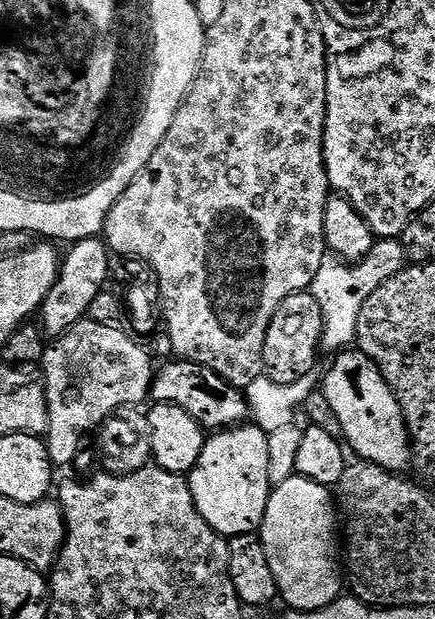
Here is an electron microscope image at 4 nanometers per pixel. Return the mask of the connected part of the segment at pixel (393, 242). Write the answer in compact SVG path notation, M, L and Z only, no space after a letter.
M395 237L380 238L360 263L348 265L334 257L323 260L321 269L317 269L317 277L311 283L309 293L323 306L321 347L324 352L338 353L355 343L357 317L361 313L361 305L365 305L371 294L381 289L381 285L385 285L389 277L402 271L404 266L403 244Z

